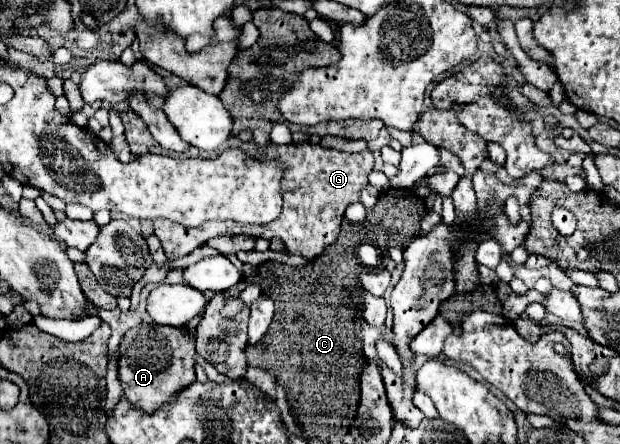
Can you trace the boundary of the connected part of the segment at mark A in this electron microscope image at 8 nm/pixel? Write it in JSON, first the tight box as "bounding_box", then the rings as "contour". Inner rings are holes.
{"bounding_box":[119,326,195,412],"contour":[[[135,326],[119,346],[119,382],[125,398],[143,412],[155,412],[167,400],[177,396],[181,388],[195,382],[195,342],[181,328],[173,326]]]}

